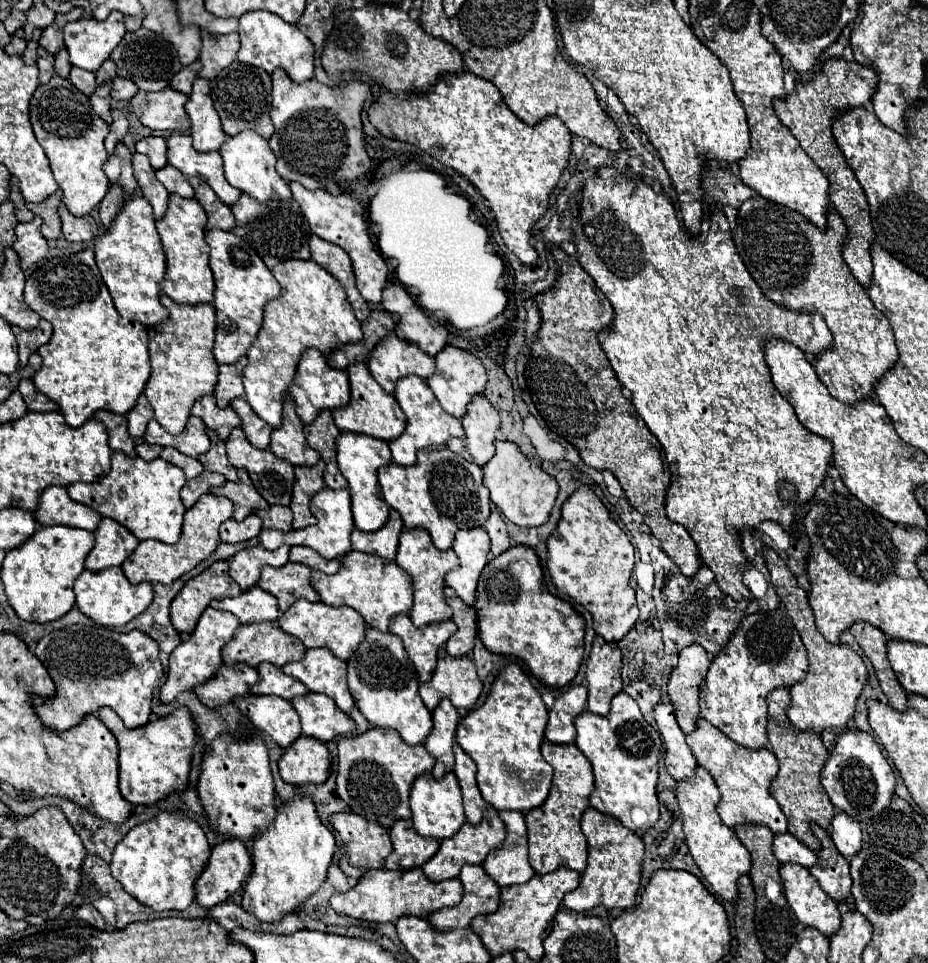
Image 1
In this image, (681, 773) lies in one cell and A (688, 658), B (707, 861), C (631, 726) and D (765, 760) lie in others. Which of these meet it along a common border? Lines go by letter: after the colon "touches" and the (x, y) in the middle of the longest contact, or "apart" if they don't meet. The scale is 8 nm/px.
A: touches (676, 719)
B: touches (688, 777)
C: touches (660, 738)
D: touches (691, 751)

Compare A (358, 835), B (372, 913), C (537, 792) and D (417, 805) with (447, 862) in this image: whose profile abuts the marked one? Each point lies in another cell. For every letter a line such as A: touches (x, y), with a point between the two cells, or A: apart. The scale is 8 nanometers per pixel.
A: apart
B: touches (435, 881)
C: touches (492, 807)
D: touches (455, 834)

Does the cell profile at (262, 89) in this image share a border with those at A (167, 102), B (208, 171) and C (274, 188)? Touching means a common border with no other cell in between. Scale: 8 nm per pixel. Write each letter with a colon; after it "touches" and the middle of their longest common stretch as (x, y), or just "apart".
A: apart
B: apart
C: touches (249, 130)

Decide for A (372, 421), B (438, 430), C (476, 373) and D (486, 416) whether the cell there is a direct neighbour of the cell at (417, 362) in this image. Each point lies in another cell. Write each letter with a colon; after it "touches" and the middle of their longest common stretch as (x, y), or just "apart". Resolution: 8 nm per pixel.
A: touches (377, 381)
B: touches (408, 375)
C: touches (434, 369)
D: apart

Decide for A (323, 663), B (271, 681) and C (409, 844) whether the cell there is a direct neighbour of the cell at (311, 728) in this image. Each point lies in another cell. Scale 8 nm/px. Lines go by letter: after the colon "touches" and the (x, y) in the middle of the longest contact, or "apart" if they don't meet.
A: touches (332, 700)
B: touches (300, 695)
C: apart

